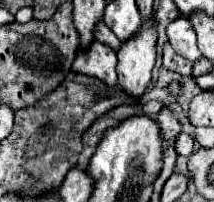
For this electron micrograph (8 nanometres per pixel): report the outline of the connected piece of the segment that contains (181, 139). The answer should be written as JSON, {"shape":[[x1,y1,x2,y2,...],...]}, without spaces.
{"shape":[[180,133,176,137,176,143,174,143,174,149,178,155,192,155,192,145,194,145,194,139,186,133]]}

